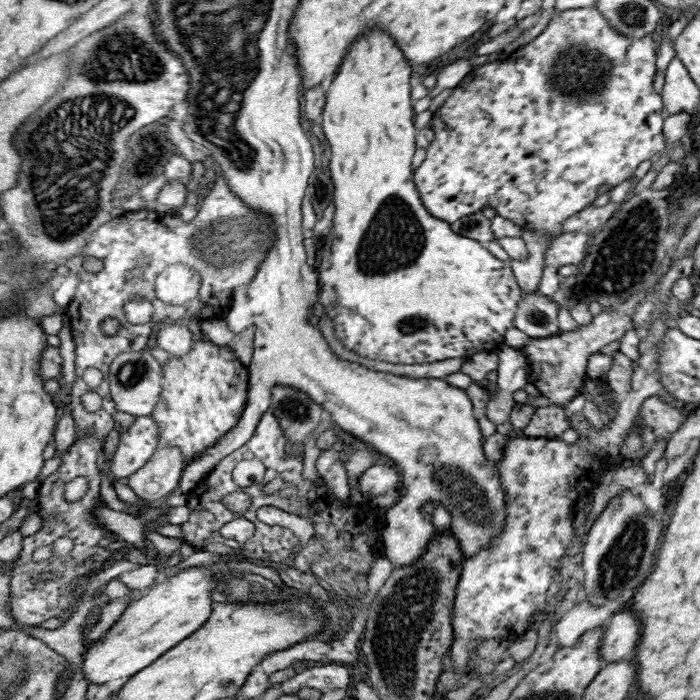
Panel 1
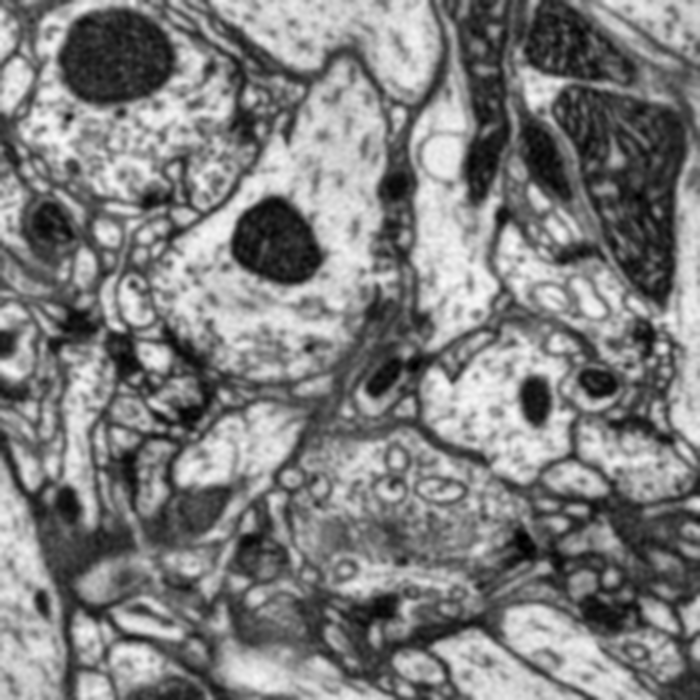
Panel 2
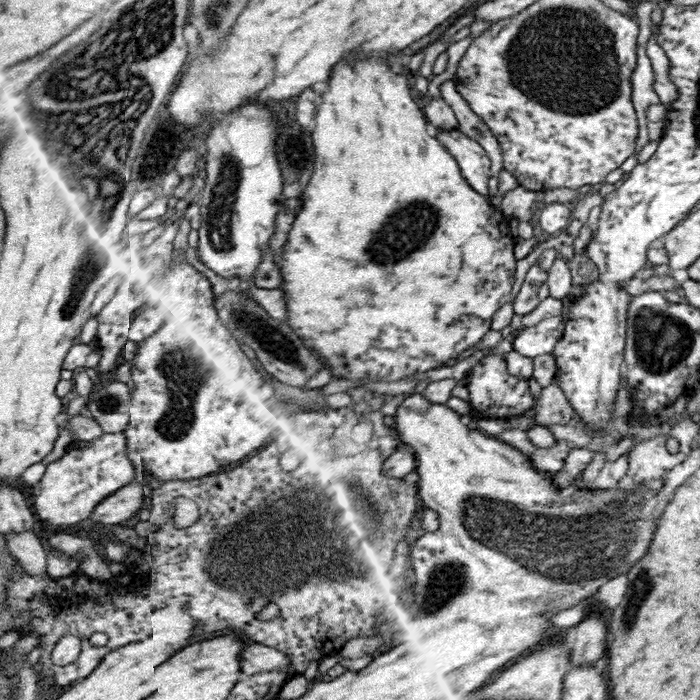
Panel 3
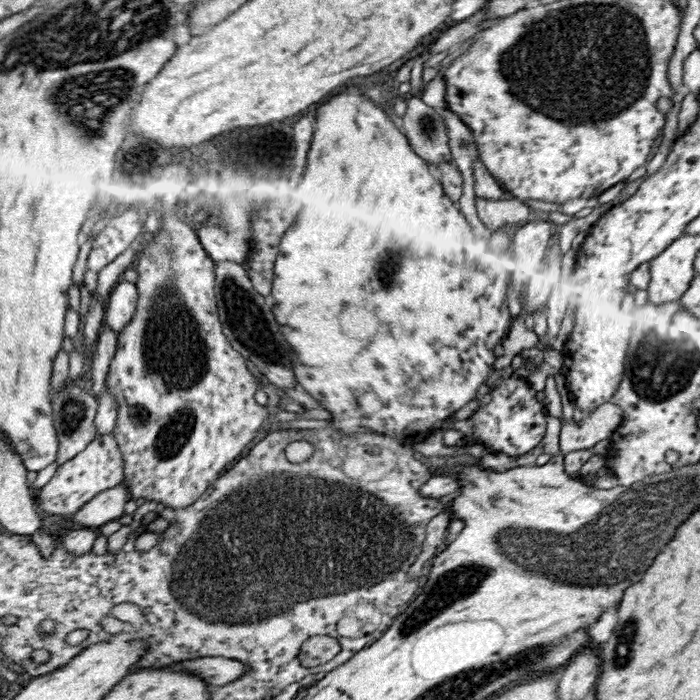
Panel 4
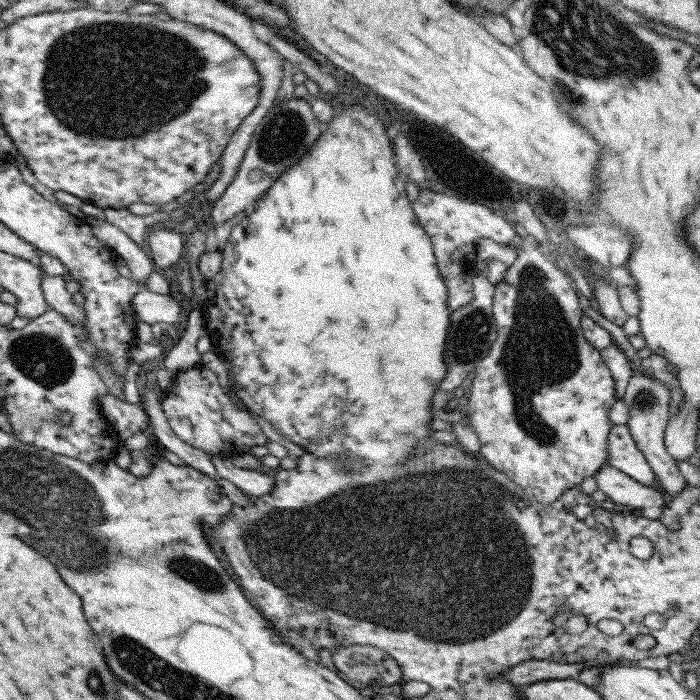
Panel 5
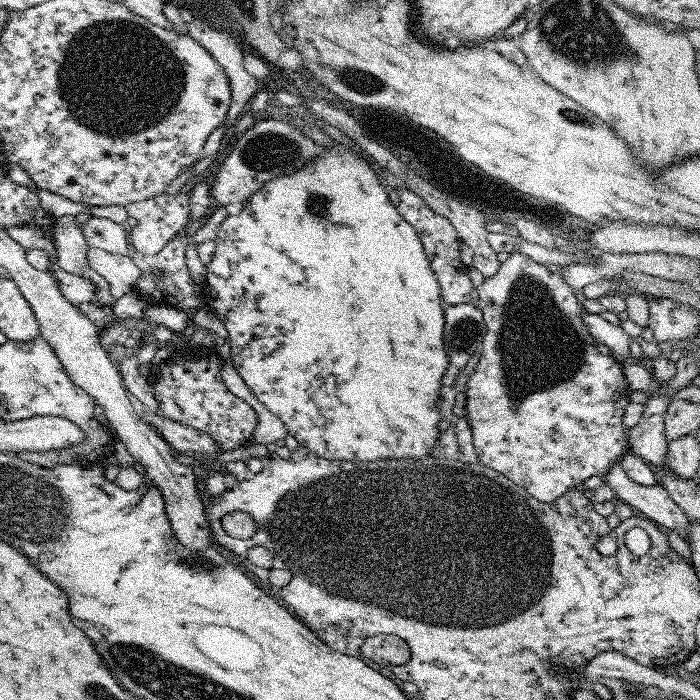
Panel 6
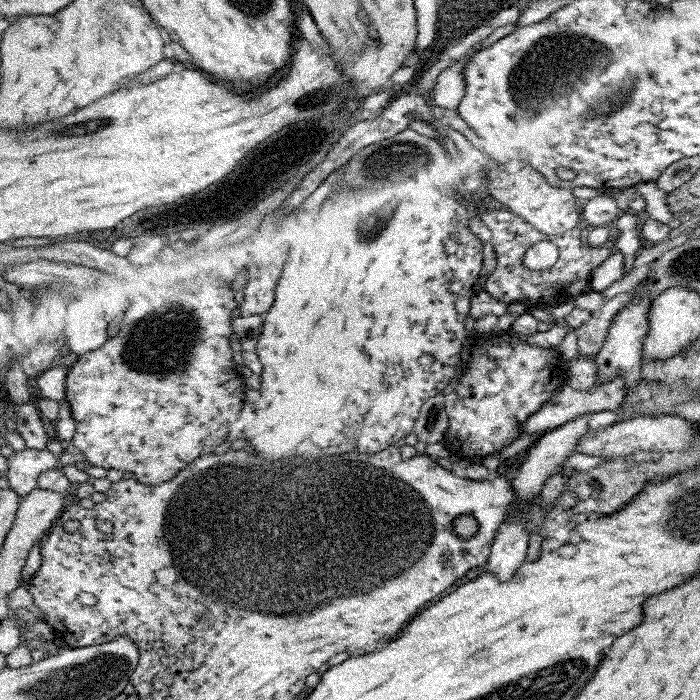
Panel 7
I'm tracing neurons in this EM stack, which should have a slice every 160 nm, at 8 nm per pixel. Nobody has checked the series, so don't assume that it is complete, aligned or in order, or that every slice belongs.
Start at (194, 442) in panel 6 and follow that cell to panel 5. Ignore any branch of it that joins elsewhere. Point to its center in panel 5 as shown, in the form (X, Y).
(251, 483)

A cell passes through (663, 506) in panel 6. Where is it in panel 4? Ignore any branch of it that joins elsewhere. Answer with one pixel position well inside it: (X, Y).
(109, 507)

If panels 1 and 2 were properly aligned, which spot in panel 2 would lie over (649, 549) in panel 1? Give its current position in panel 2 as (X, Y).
(45, 532)

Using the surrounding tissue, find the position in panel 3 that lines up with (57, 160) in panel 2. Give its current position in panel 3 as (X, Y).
(609, 159)

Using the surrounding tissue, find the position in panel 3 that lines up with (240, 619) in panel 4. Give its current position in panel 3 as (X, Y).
(251, 607)

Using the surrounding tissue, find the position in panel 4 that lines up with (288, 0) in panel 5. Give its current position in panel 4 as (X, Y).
(422, 6)

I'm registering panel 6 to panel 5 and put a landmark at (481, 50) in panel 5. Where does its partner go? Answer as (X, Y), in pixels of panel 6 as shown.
(472, 62)

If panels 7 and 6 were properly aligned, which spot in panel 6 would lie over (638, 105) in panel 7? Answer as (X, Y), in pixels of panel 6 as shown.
(68, 110)

